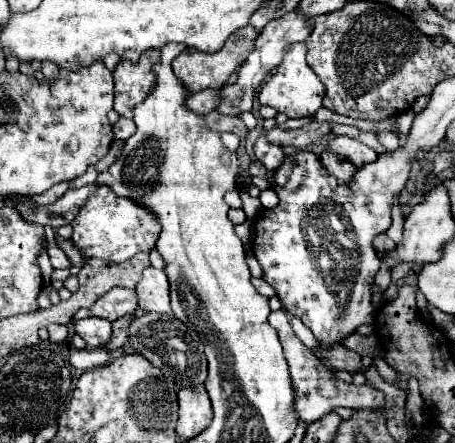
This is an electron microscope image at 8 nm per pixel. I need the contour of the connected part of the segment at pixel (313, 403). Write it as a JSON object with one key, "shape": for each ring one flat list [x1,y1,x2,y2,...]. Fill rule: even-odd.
{"shape":[[279,309,275,313,269,315,269,323,271,327,277,329,283,351,285,351,285,359,289,363,289,371,291,371,291,379,295,383,295,393,299,395,299,399,295,399,295,409,299,415,299,421,305,423,313,423,321,417,325,417,327,413,331,413,337,407,349,407,355,411,363,411,363,409,371,409,371,411,381,411,387,405,385,393,379,389,373,389,369,385,347,385,339,379,335,379,321,361,317,361,317,357,301,343,301,339,295,335,291,321,289,321,289,313,285,309]]}

